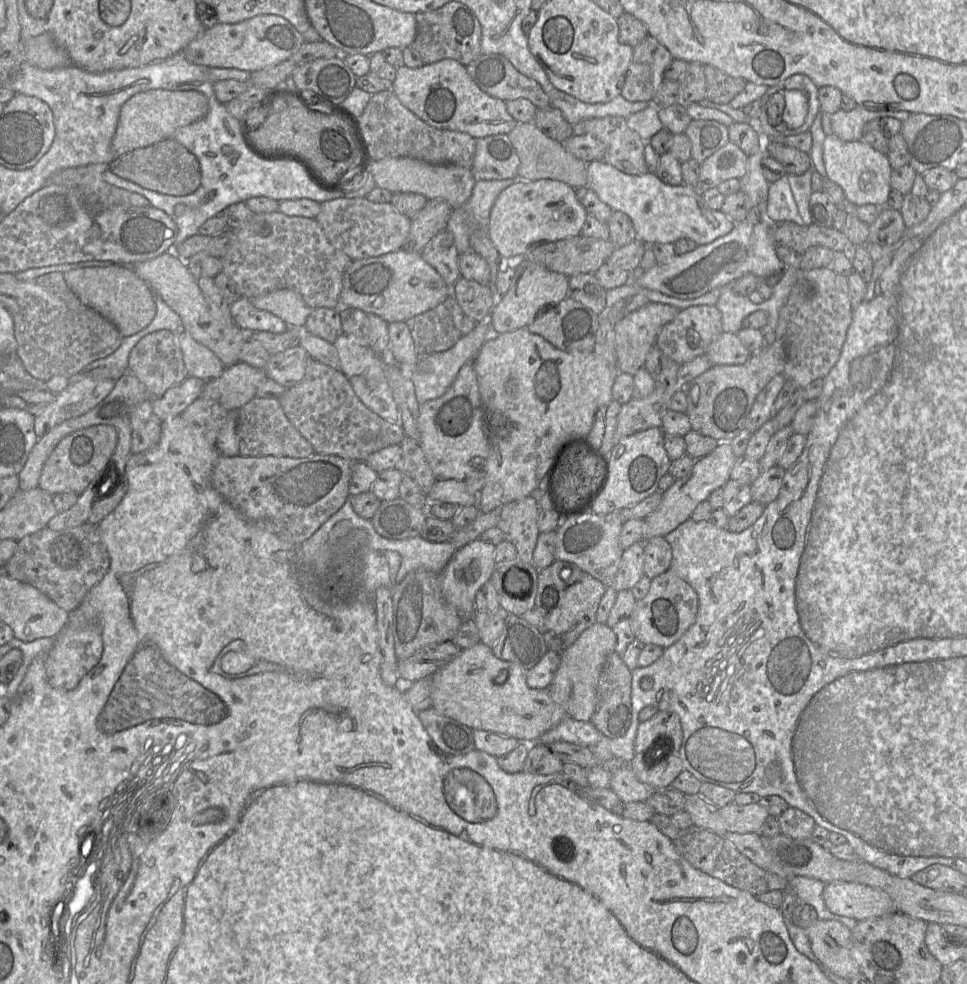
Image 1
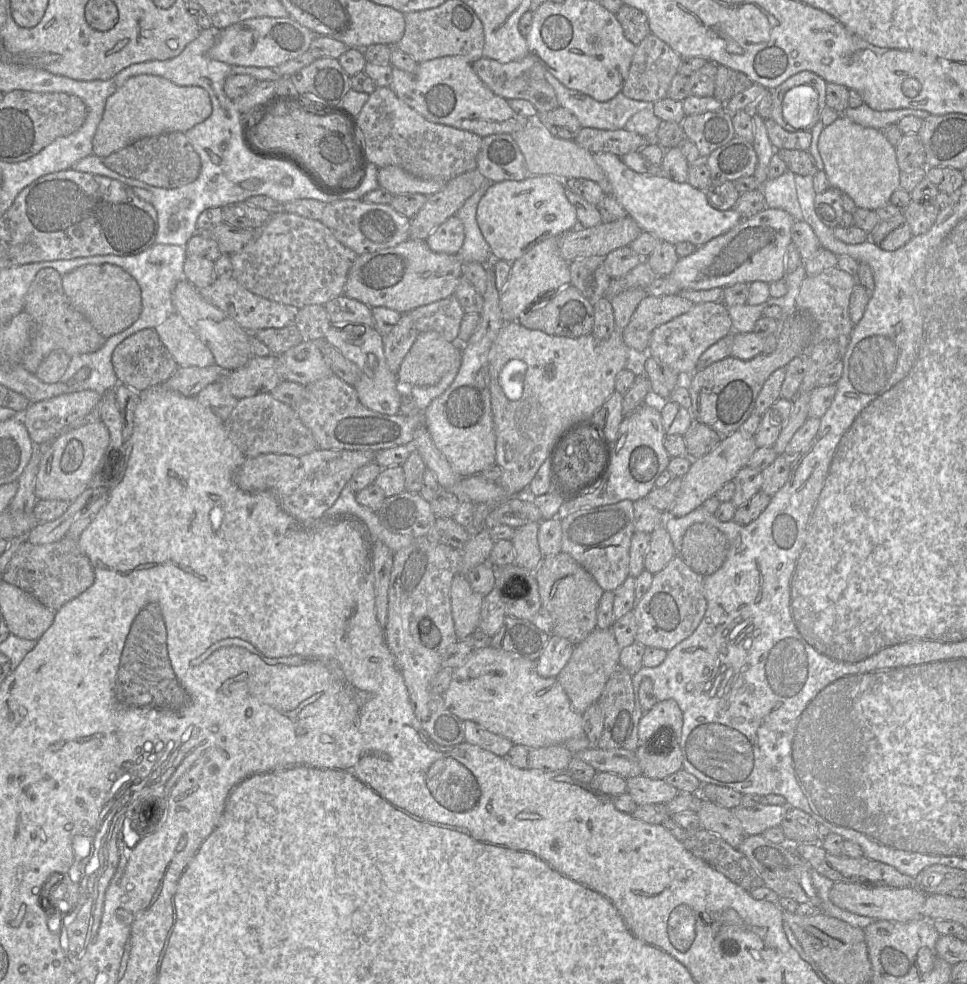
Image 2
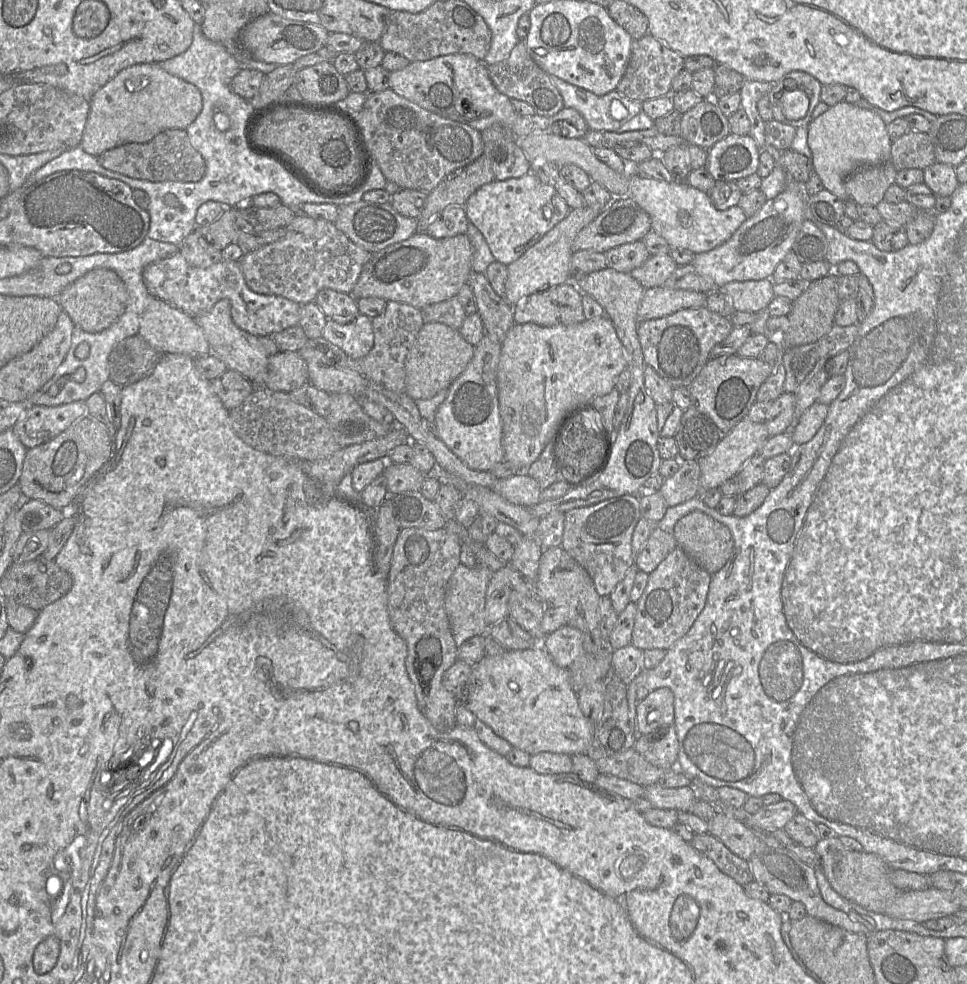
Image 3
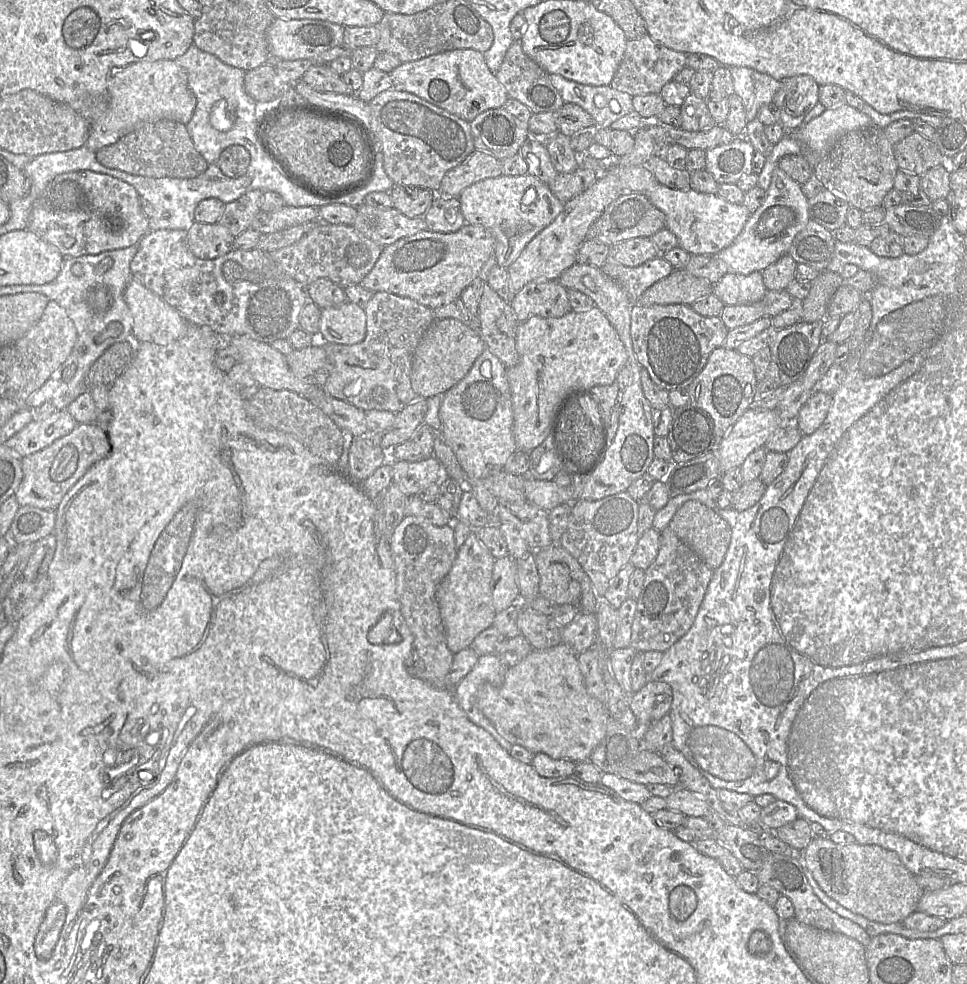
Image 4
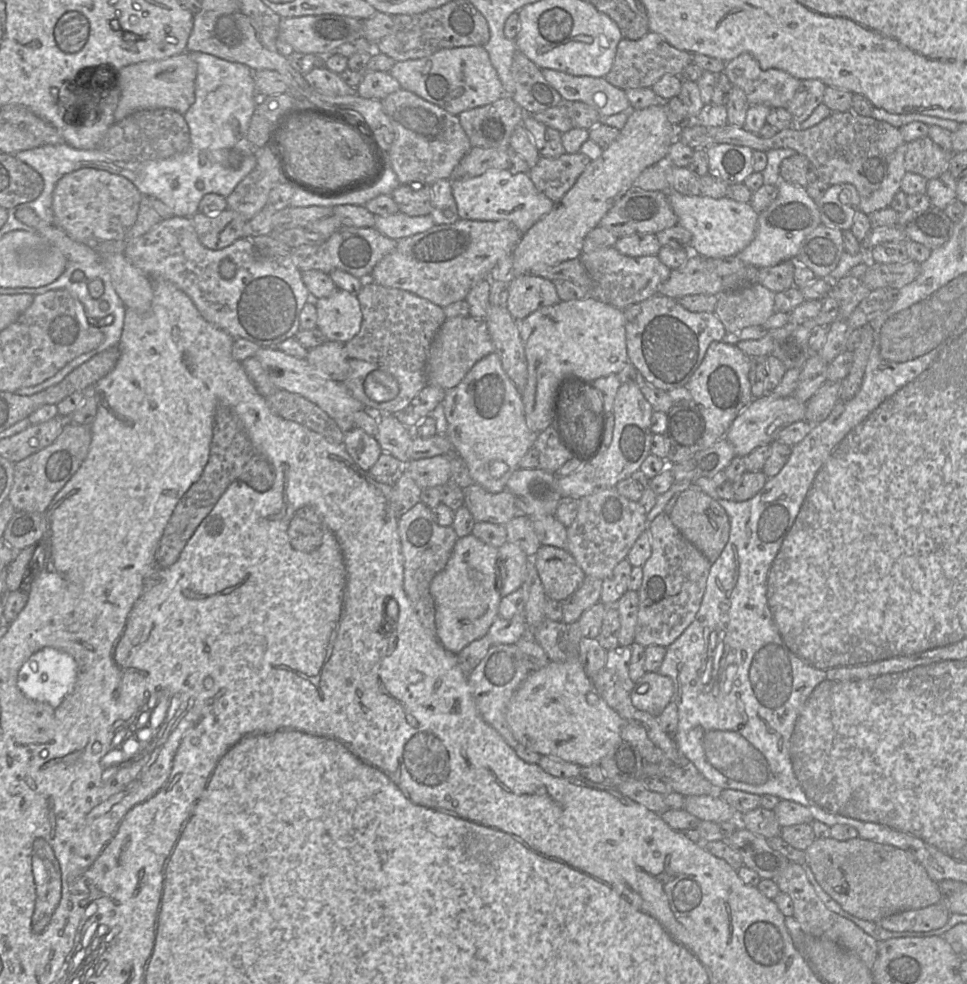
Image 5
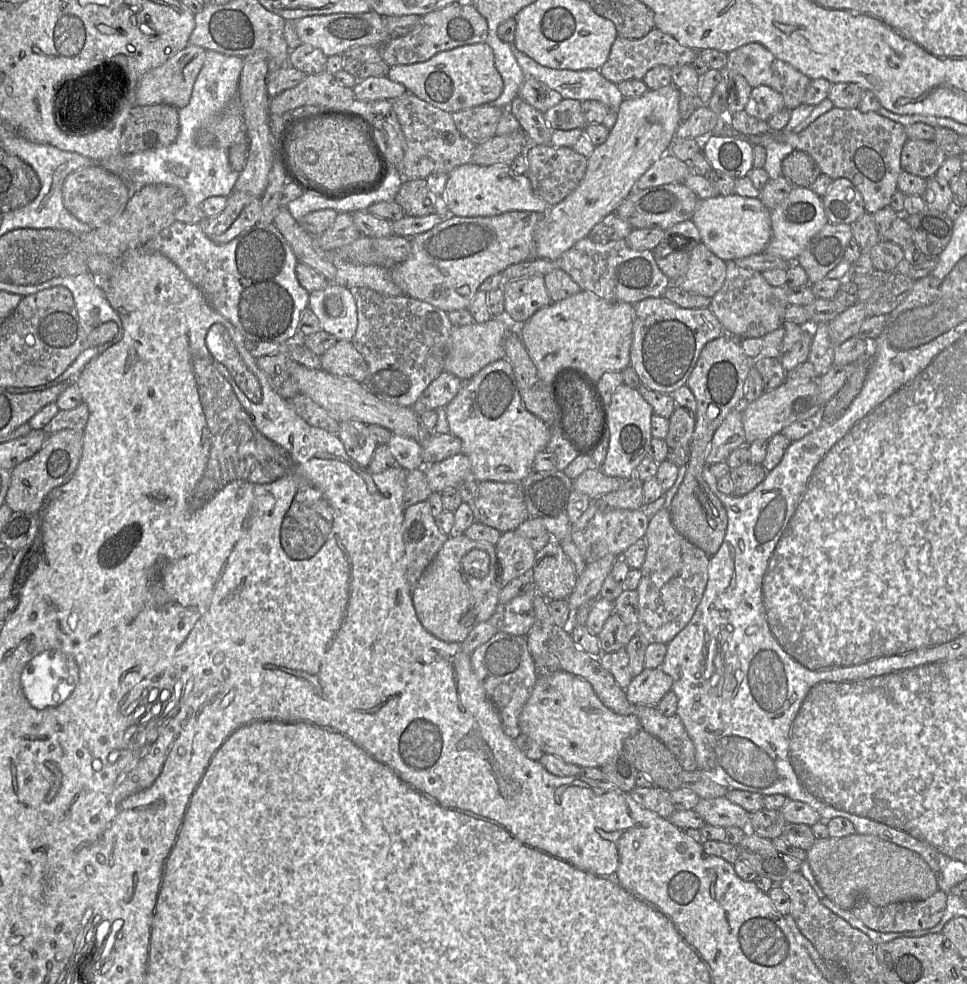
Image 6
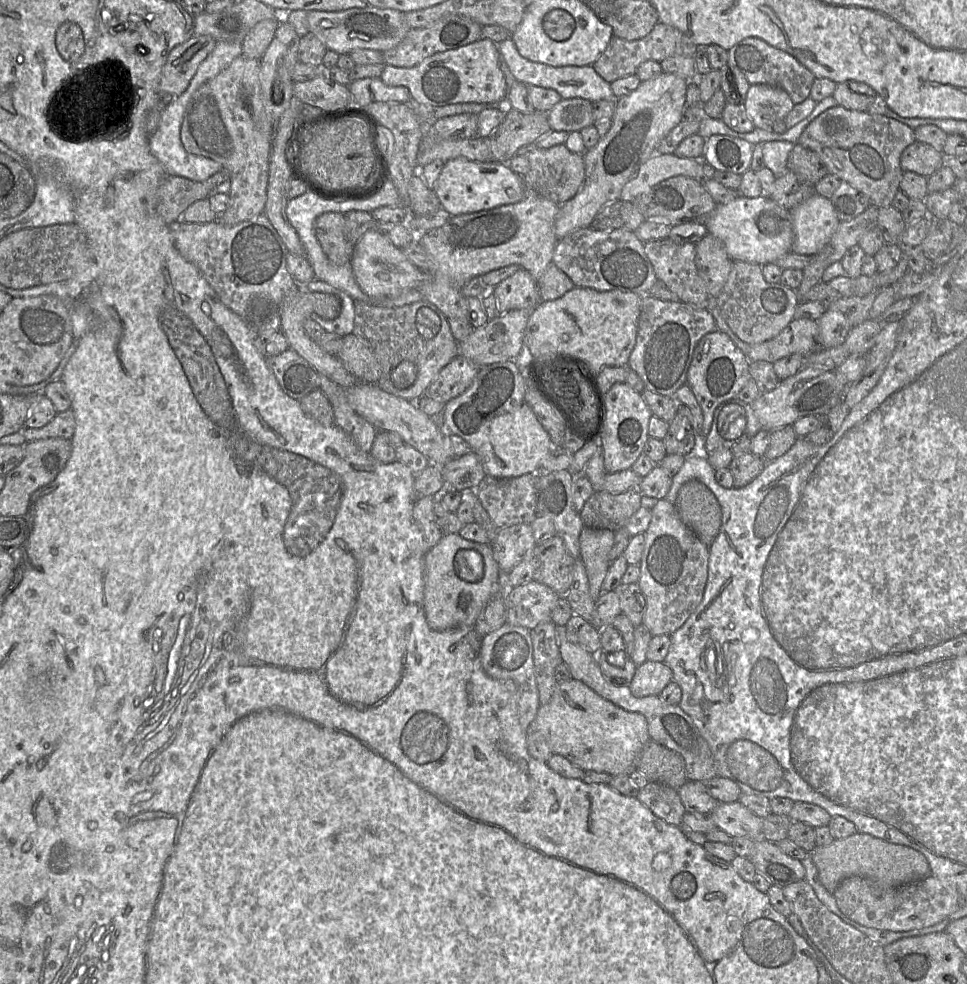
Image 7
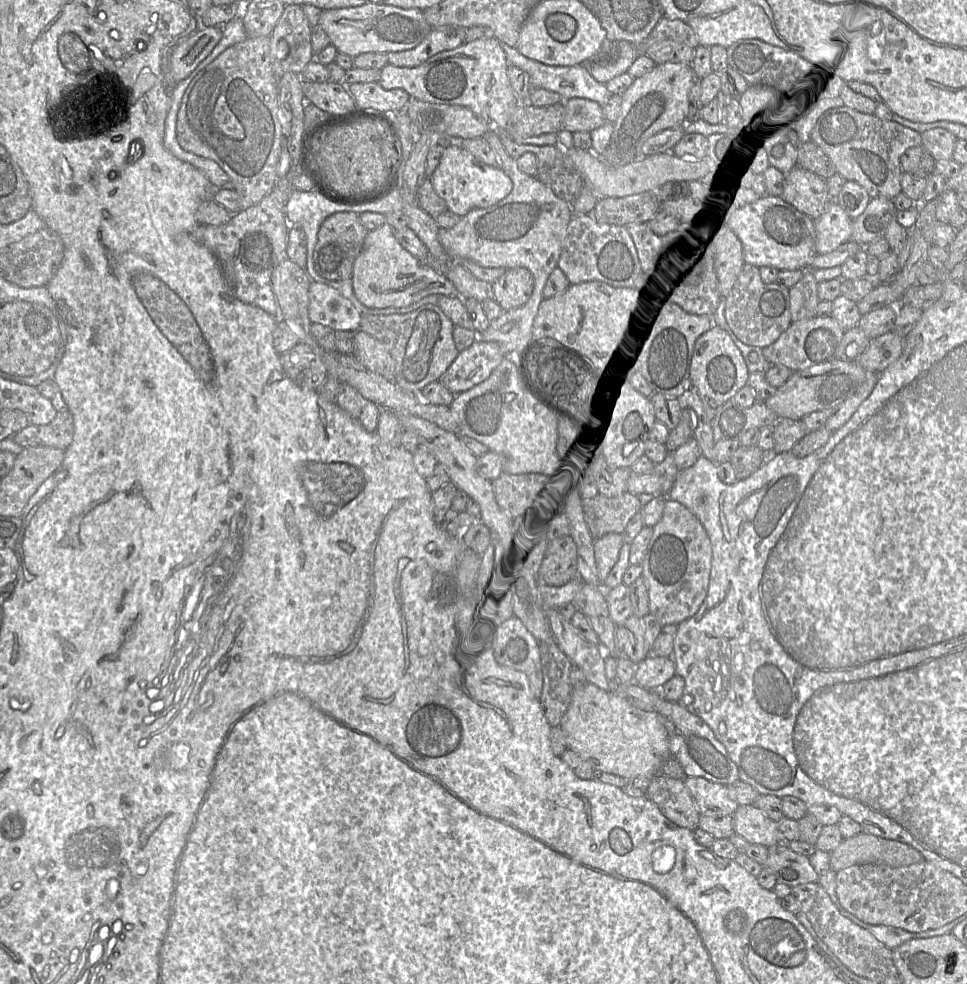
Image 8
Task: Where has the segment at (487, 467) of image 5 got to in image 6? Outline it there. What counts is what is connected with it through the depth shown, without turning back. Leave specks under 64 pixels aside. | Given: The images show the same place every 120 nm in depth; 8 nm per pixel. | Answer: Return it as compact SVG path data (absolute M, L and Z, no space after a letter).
M506 358L488 364L464 381L445 410L449 433L461 439L461 453L468 457L478 482L520 483L533 472L535 456L550 440L550 427L525 408L513 367Z

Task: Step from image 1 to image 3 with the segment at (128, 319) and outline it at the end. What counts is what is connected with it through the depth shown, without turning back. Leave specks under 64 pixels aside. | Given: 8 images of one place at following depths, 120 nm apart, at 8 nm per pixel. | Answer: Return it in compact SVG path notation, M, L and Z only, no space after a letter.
M100 268L86 273L64 288L57 301L74 326L89 333L97 333L110 327L122 316L127 306L127 292L113 271Z

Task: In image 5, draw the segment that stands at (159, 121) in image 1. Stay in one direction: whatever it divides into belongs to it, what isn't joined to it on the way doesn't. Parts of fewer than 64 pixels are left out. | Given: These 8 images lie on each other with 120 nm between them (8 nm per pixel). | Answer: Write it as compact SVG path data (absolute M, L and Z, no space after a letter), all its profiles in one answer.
M185 51L164 60L140 62L116 70L109 78L109 86L114 85L120 90L120 100L114 112L114 121L119 122L137 111L159 108L172 109L184 115L195 102L197 64L191 59L189 53Z

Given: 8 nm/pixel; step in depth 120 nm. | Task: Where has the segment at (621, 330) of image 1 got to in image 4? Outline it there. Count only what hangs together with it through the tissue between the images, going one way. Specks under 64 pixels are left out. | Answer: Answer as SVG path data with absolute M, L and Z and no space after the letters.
M684 269L674 270L669 276L649 287L634 305L685 304L691 306L695 301L711 295L713 286L708 280L691 275Z

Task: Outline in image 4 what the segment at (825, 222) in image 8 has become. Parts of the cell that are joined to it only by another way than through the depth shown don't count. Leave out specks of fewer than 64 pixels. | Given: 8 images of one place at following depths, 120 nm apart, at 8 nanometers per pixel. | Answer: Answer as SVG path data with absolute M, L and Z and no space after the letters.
M777 166L762 205L751 214L742 232L733 243L713 256L724 274L748 275L756 271L762 272L788 254L794 238L804 229L809 220L808 199L801 185Z

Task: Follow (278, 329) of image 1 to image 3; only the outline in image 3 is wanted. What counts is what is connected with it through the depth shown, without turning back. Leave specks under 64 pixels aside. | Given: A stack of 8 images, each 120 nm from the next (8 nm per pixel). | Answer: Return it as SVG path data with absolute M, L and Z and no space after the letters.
M179 252L148 265L143 271L148 292L192 317L209 312L221 299L230 302L231 318L240 329L255 336L269 336L299 325L299 303L278 295L259 294L246 284L240 261L220 261L207 268L190 265Z

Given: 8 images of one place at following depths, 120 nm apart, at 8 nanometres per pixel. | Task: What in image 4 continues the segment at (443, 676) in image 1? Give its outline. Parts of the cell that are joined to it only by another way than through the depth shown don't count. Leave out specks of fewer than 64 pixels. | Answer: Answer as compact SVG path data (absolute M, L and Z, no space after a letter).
M564 643L544 650L533 649L523 660L509 667L501 686L482 684L478 688L476 702L497 732L511 744L523 746L534 755L544 753L553 759L574 763L589 761L591 753L606 735L610 717L606 704L587 692L578 656Z

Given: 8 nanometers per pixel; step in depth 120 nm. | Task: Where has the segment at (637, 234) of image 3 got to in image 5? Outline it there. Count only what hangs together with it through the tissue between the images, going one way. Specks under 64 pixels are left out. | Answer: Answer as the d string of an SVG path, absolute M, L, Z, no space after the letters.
M632 188L615 203L601 219L598 226L608 229L618 238L632 234L656 234L666 228L675 226L678 224L678 218L669 203L667 192Z

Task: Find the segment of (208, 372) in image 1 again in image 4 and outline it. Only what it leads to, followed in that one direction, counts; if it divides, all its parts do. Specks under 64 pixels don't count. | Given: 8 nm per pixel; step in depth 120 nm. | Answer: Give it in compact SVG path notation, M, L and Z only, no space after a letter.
M135 278L127 285L124 299L133 318L132 337L135 343L167 345L186 334L188 321Z

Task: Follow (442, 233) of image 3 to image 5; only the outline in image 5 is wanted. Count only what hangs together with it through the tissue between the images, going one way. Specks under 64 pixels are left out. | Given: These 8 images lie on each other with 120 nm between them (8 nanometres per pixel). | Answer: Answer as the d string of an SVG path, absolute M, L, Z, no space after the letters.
M440 179L433 183L432 210L430 215L436 225L452 224L460 219L457 204L452 194L451 179Z

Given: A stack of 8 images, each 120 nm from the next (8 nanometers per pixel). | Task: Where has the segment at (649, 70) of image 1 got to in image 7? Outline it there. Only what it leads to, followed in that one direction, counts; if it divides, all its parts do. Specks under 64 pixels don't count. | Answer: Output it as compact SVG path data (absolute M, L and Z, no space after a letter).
M660 21L644 38L628 41L613 36L605 51L594 62L595 71L608 83L635 74L641 63L654 60L659 63L672 56L694 57L700 47L692 39L677 28Z

